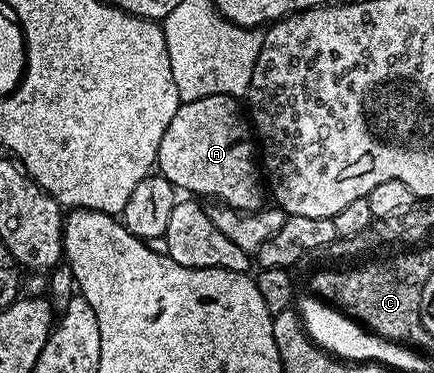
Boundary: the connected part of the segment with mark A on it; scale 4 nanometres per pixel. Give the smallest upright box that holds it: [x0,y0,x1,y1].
[156,95,267,213]

